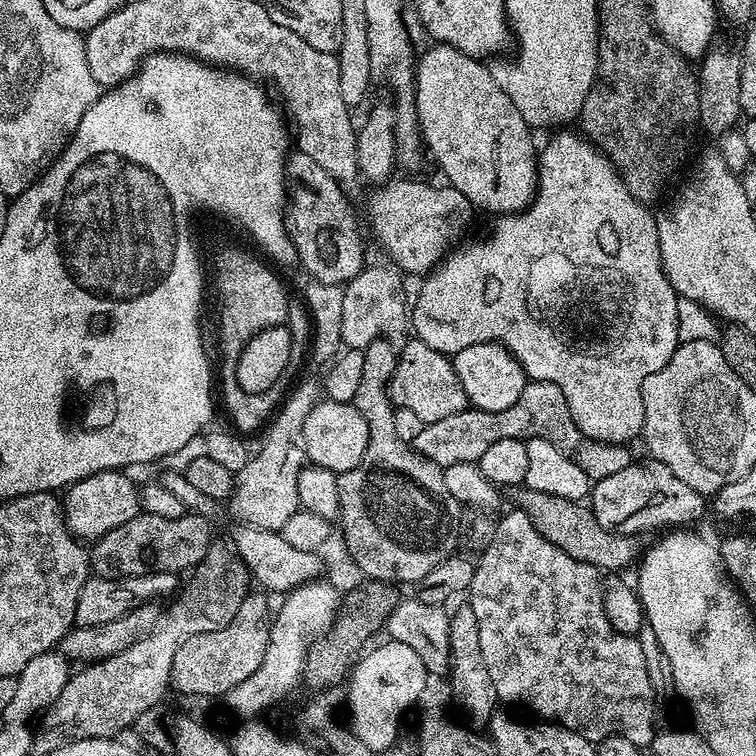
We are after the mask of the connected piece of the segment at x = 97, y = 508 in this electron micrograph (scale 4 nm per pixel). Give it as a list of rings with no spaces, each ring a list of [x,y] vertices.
[[[120,470],[90,474],[69,484],[63,493],[62,503],[68,531],[84,542],[99,540],[107,532],[114,530],[114,526],[122,526],[122,522],[130,522],[130,518],[139,516],[142,512],[137,481]]]

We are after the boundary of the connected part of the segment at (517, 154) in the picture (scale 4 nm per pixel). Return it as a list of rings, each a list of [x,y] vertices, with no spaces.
[[[436,42],[431,46],[433,48],[429,52],[424,52],[421,56],[419,53],[418,59],[414,64],[416,69],[416,83],[414,85],[416,94],[416,120],[420,123],[420,139],[423,147],[426,149],[427,155],[429,152],[436,159],[437,166],[444,171],[444,176],[448,179],[445,181],[451,187],[458,189],[468,199],[469,205],[475,206],[477,209],[479,209],[478,207],[485,208],[488,212],[496,212],[495,214],[523,212],[535,198],[536,185],[538,183],[538,144],[532,141],[532,135],[534,135],[533,129],[523,121],[517,107],[506,96],[506,91],[502,90],[502,86],[495,81],[495,78],[492,76],[492,69],[487,63],[481,62],[477,57],[467,56],[462,50],[458,50],[449,44]]]

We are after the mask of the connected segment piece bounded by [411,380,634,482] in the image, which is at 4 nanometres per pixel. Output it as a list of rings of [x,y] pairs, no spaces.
[[[528,380],[522,394],[518,394],[518,402],[514,402],[514,406],[507,410],[479,411],[469,407],[450,418],[438,418],[438,422],[424,425],[424,429],[411,445],[421,456],[441,466],[458,462],[475,464],[486,454],[489,446],[494,446],[494,442],[503,438],[518,438],[525,442],[542,438],[550,442],[550,446],[558,446],[558,450],[562,450],[562,454],[566,454],[570,462],[578,462],[578,466],[582,466],[592,482],[610,478],[610,474],[618,474],[618,470],[626,470],[626,466],[634,463],[631,447],[598,442],[582,434],[570,414],[566,394],[562,394],[558,386],[545,380]]]

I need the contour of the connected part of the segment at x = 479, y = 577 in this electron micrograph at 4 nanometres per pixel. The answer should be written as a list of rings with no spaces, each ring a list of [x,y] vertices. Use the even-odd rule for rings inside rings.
[[[511,511],[495,521],[496,533],[493,536],[493,541],[479,553],[480,560],[475,561],[473,580],[466,591],[467,607],[474,610],[474,618],[478,621],[478,643],[482,645],[482,658],[486,662],[486,670],[494,682],[494,690],[498,694],[498,698],[505,705],[524,703],[530,711],[540,715],[537,717],[560,724],[563,728],[569,728],[572,732],[582,734],[582,738],[587,740],[599,742],[611,736],[621,736],[630,738],[630,742],[634,742],[642,749],[647,749],[658,731],[658,725],[656,725],[658,697],[652,691],[652,683],[646,670],[644,645],[636,636],[627,636],[613,630],[612,623],[606,618],[606,610],[602,603],[601,569],[596,568],[593,564],[578,562],[574,558],[570,558],[570,554],[566,554],[566,550],[554,546],[554,542],[546,542],[546,538],[542,538],[542,534],[536,532],[534,522],[525,512]]]

